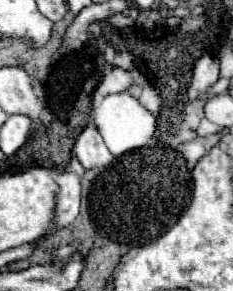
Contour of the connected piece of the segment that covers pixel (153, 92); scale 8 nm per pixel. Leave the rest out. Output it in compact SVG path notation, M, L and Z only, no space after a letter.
M147 84L141 92L141 104L145 108L149 108L151 112L157 112L161 108L161 94L159 94L159 86L155 84Z

